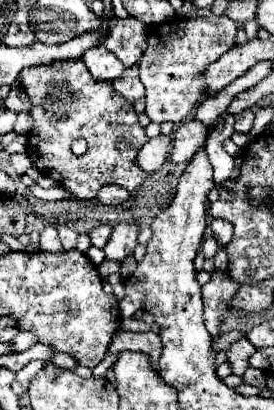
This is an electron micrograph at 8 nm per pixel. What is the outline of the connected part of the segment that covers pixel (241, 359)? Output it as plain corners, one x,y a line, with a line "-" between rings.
246,337
238,339
234,345
228,347
226,355
228,355
228,363
232,365
234,375
244,375
244,371
248,369
248,359
252,357
254,351
256,351
256,347
250,345
250,341

